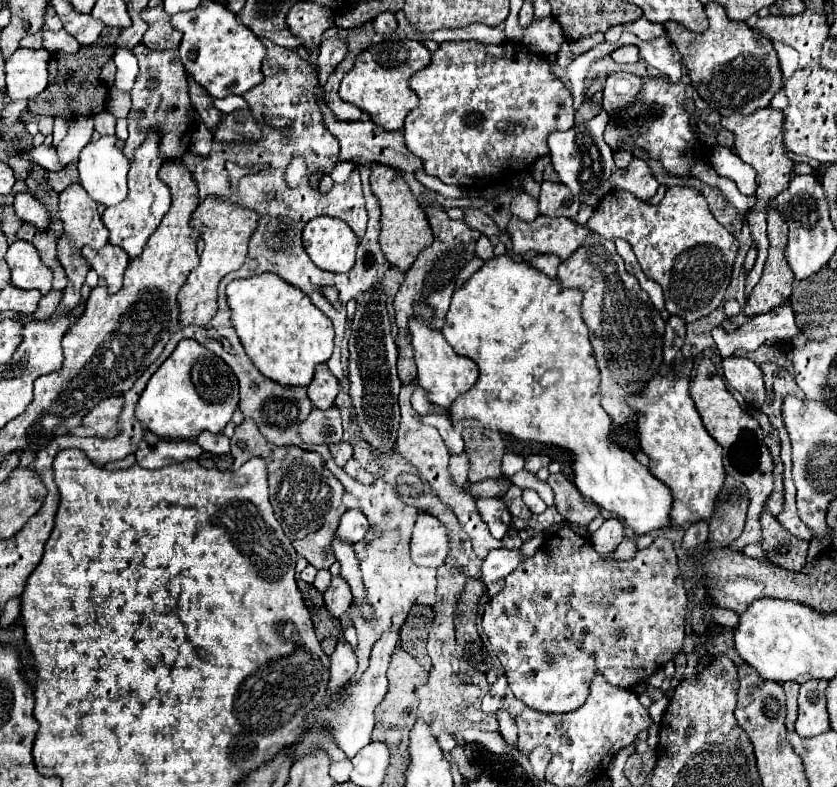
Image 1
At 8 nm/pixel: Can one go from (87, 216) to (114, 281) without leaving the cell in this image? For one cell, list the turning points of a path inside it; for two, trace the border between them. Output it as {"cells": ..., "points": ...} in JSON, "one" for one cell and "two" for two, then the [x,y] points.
{"cells":"two","points":[[91,268],[91,264],[83,257],[82,250],[85,247],[99,250],[109,243]]}

